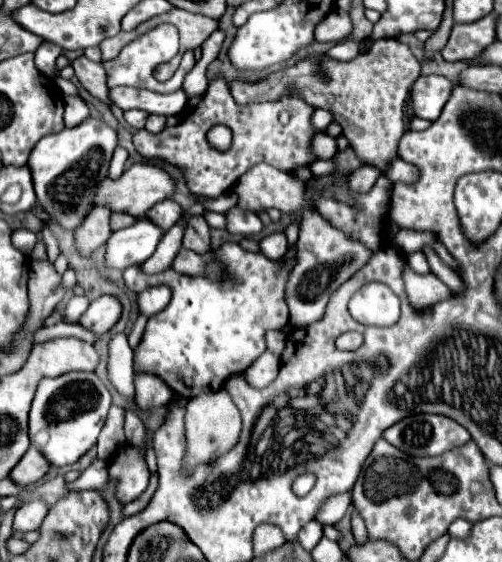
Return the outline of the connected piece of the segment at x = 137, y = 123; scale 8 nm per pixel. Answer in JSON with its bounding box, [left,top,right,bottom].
[124,110,148,130]

